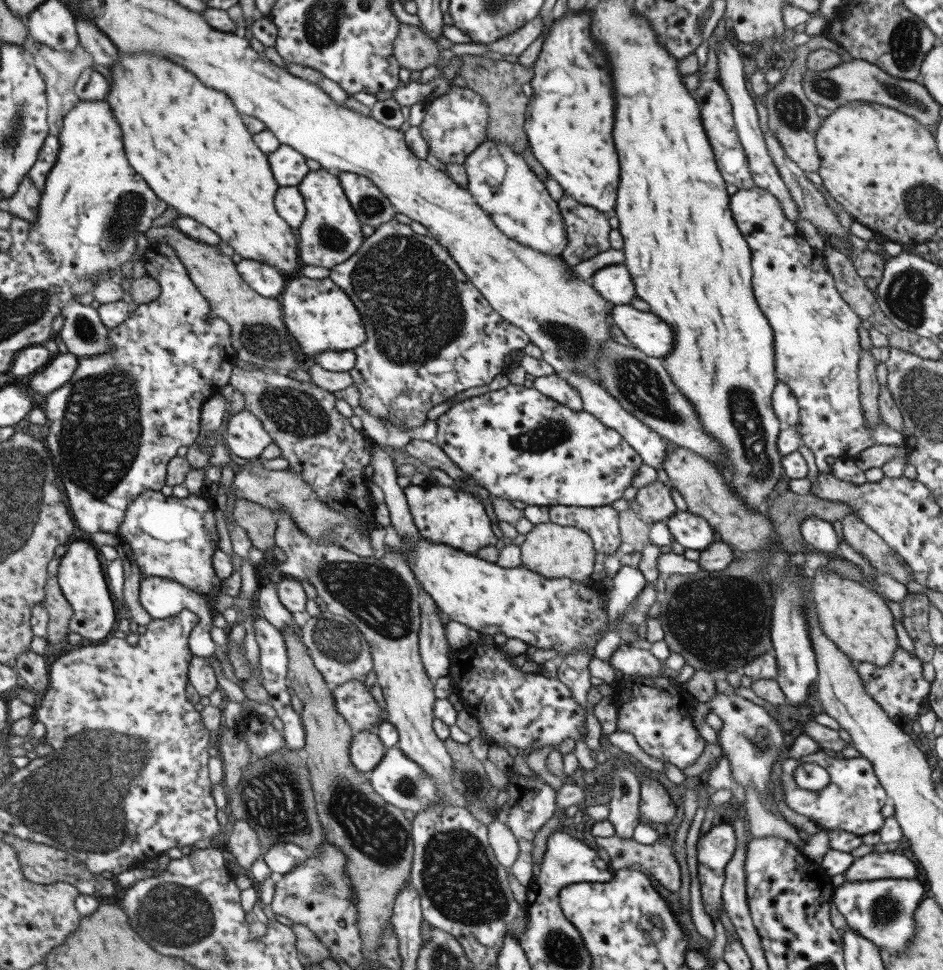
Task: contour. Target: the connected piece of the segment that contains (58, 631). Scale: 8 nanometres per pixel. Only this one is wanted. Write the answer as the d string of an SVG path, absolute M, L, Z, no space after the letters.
M55 577L46 580L41 606L47 609L49 615L45 636L47 643L53 645L62 642L65 634L69 634L68 623L72 610L63 598Z

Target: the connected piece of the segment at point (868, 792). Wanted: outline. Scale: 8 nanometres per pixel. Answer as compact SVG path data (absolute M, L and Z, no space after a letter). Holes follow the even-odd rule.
M815 751L799 759L785 759L781 764L779 777L784 790L784 803L797 814L806 816L819 828L824 830L839 829L857 836L875 832L883 824L881 807L885 804L885 791L879 786L877 777L872 771L871 763L861 756L845 758L842 755L829 756L824 751ZM807 762L819 765L828 772L828 783L812 791L798 787L794 781L794 770L799 764Z

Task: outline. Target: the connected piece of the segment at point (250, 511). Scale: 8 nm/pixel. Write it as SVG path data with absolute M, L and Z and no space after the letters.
M235 500L232 516L246 532L252 546L261 551L273 548L276 522L268 508L248 500Z

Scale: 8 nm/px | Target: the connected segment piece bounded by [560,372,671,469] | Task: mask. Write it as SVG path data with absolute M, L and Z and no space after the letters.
M572 372L560 375L565 378L567 384L571 385L582 402L582 410L594 416L601 424L607 428L611 428L619 434L621 438L641 457L643 463L650 467L662 468L662 460L666 455L666 450L671 443L661 438L656 432L653 432L648 426L645 426L640 420L631 416L623 407L602 387L595 382L591 382L589 378L583 378L579 374L571 374Z

